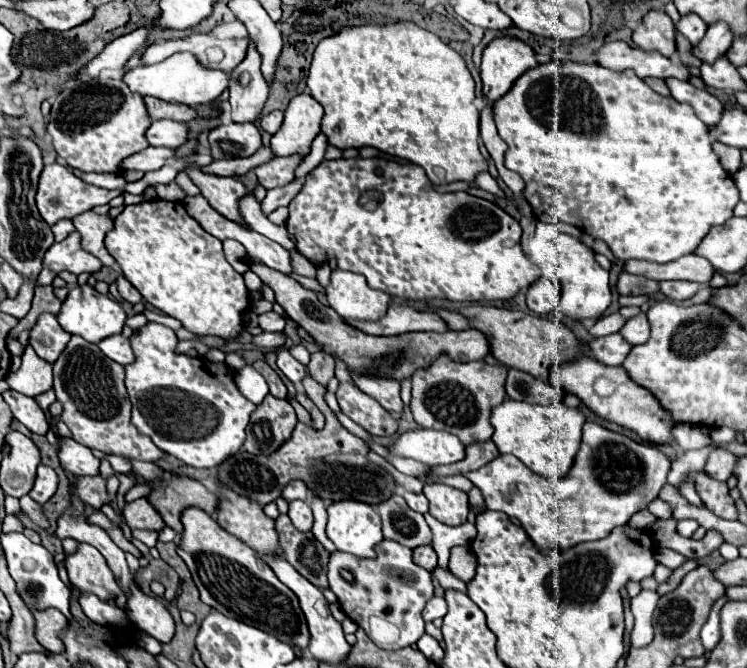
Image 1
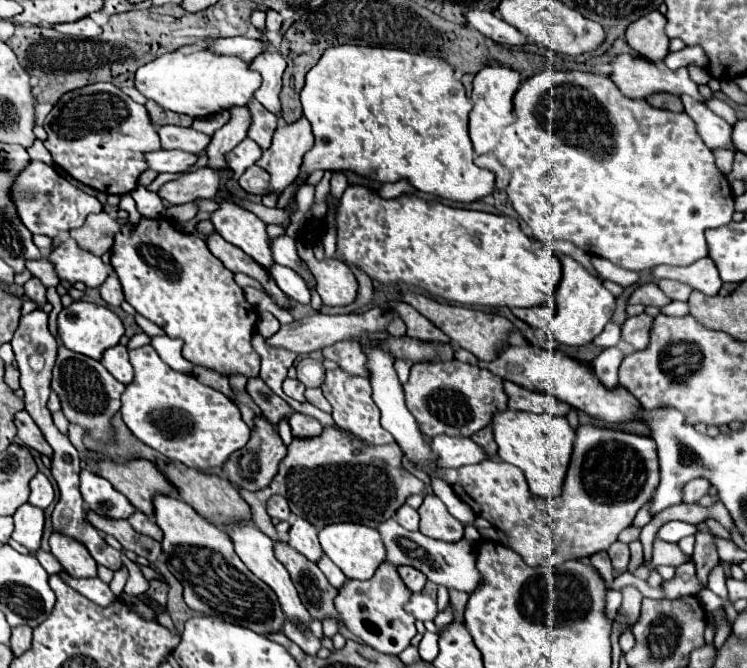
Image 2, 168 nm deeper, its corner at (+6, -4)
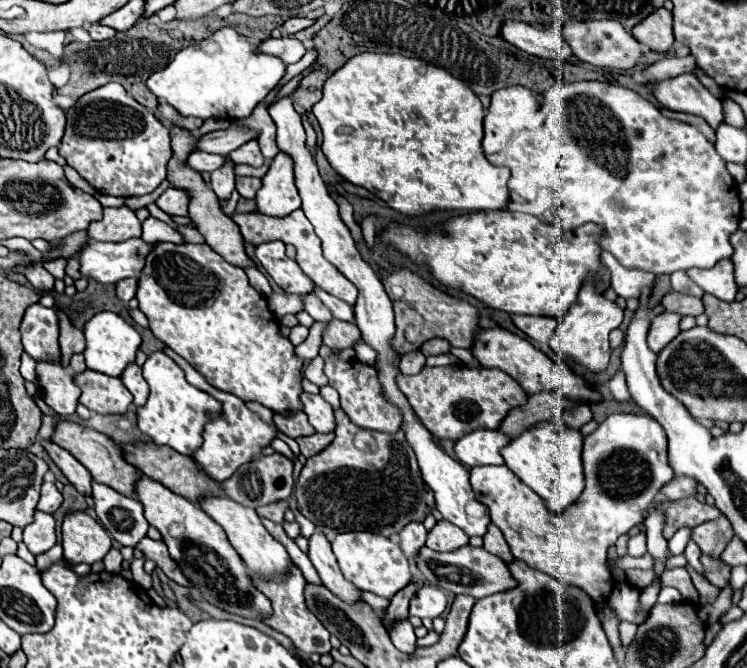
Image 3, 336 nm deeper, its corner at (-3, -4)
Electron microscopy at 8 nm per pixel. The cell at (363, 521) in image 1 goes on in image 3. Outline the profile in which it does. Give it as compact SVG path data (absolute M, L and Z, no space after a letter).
M370 531L342 533L332 541L332 551L338 559L342 575L360 591L370 591L374 595L392 599L400 589L404 589L412 581L406 557L402 557L402 551L392 539L386 539L382 535Z

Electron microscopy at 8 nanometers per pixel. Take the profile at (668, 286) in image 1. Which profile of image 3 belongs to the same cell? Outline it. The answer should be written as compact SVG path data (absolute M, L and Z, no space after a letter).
M674 271L670 275L672 279L672 289L678 291L678 293L690 293L690 295L696 295L696 297L702 297L704 291L686 275L686 271Z

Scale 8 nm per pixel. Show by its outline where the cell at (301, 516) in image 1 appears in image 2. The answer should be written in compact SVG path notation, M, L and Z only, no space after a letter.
M297 517L289 529L289 545L293 549L297 549L299 553L303 553L305 557L309 557L311 561L317 561L321 557L321 545L317 539L317 529L301 517Z

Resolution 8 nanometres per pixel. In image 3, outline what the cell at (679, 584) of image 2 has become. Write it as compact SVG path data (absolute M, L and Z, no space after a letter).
M702 555L702 565L706 569L706 579L712 585L716 585L718 589L728 585L728 581L730 581L730 567L726 563L722 563L722 559L716 559L716 557L710 557L710 555Z

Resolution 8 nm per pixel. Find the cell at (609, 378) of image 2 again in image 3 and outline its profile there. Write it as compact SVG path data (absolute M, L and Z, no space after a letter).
M620 371L610 383L608 383L608 387L610 387L610 393L612 393L612 397L616 399L616 401L628 401L630 399L630 393L628 393L628 387L626 387L626 379L624 379L624 373Z

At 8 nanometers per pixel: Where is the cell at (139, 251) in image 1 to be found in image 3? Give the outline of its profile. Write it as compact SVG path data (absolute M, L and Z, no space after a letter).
M158 243L154 253L146 257L146 265L140 273L138 293L140 311L148 317L154 337L158 337L174 353L190 361L204 379L222 391L230 391L244 403L256 401L268 407L272 413L284 417L302 411L302 365L304 361L294 353L294 345L280 333L280 325L274 313L268 309L266 297L258 293L240 267L224 261L208 245L174 245Z

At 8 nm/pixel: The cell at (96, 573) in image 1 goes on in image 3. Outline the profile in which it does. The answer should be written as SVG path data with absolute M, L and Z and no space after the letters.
M70 511L62 523L64 559L72 565L102 561L110 551L110 535L86 511Z

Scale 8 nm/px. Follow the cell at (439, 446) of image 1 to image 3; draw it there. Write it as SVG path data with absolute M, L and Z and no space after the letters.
M480 429L468 433L466 437L456 441L456 455L462 463L476 465L504 465L500 449L506 447L512 439L500 429Z

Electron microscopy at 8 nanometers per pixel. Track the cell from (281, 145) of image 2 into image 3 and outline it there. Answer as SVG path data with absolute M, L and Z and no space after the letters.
M278 153L268 173L262 177L262 187L256 193L256 213L268 217L286 217L300 209L298 191L294 189L294 171L290 157Z

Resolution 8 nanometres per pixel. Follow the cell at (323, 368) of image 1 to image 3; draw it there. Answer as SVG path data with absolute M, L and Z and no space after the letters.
M314 357L314 359L308 363L308 367L306 367L306 371L304 371L304 377L306 377L308 381L312 381L314 385L318 385L318 387L328 385L322 367L324 367L324 359L322 359L322 357Z

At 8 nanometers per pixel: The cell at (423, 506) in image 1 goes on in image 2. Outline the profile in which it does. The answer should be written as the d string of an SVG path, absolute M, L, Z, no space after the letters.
M405 503L405 505L401 505L401 509L397 509L395 517L397 517L397 521L399 521L405 529L415 531L415 529L419 527L419 513L417 513L417 509L409 507L407 503Z

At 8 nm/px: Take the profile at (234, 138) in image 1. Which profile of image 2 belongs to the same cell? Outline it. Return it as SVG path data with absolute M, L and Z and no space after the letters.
M245 137L233 151L229 151L225 155L227 165L235 171L235 177L241 177L243 171L247 167L251 167L253 163L257 163L259 157L261 157L261 147L253 139L249 139L249 137Z

